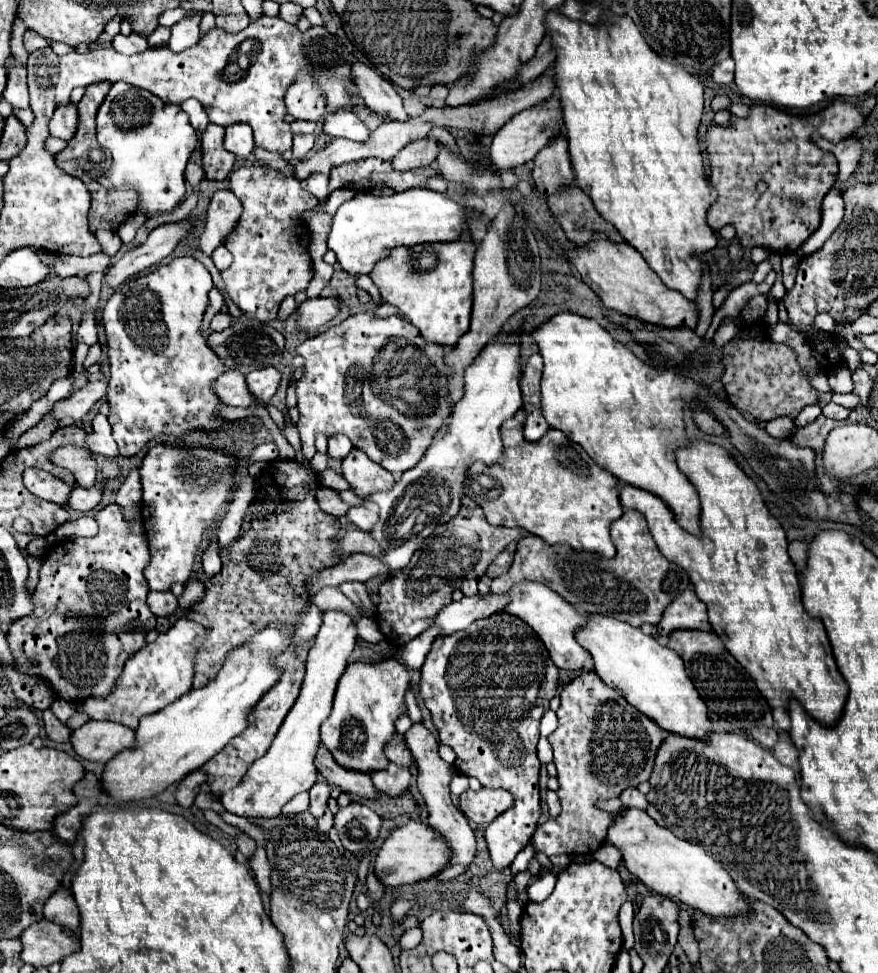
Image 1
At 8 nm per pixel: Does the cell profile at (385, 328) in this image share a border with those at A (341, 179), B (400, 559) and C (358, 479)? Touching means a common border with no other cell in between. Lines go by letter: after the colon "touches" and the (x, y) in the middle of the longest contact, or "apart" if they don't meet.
A: apart
B: touches (420, 459)
C: touches (375, 461)

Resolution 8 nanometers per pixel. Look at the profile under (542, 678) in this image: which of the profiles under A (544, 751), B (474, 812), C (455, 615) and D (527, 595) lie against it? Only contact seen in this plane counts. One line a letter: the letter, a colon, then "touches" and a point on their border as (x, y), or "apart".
A: touches (536, 751)
B: touches (507, 808)
C: touches (471, 623)
D: touches (537, 635)

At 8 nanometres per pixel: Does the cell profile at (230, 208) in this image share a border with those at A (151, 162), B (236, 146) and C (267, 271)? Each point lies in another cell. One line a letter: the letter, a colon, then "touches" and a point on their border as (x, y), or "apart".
A: apart
B: apart
C: touches (239, 214)

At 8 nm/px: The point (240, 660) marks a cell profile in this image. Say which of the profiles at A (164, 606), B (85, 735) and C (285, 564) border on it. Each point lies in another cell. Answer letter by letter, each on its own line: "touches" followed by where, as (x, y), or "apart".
A: apart
B: touches (124, 749)
C: touches (234, 649)

